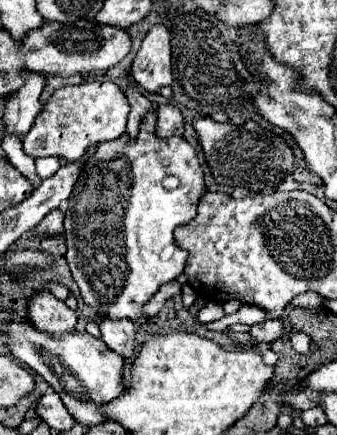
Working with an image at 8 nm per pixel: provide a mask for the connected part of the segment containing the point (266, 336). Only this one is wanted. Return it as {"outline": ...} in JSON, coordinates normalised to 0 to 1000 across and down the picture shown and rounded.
{"outline":[[[786,736],[786,740],[769,740],[757,749],[745,749],[739,768],[763,782],[763,786],[810,786],[822,777],[840,772],[840,740],[834,736]]]}

